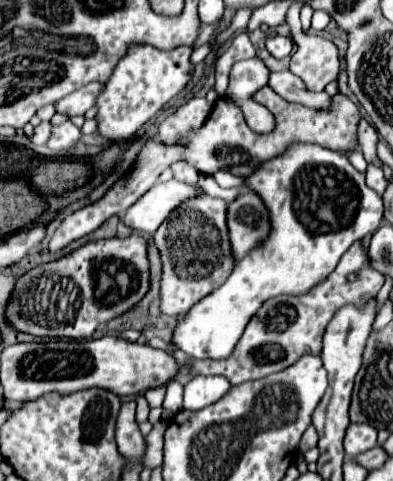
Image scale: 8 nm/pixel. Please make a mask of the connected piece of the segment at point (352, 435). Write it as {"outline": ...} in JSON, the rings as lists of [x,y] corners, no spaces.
{"outline":[[[348,425],[344,437],[344,451],[348,457],[354,457],[362,451],[376,447],[376,429],[370,425]]]}

